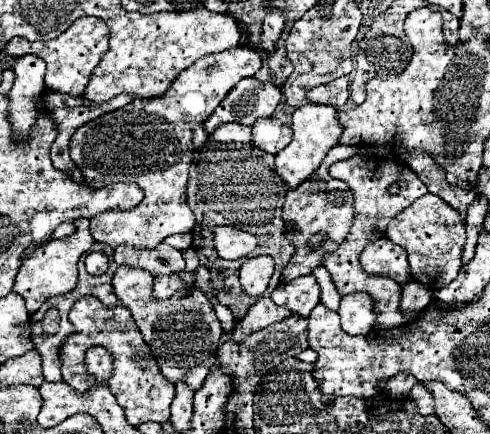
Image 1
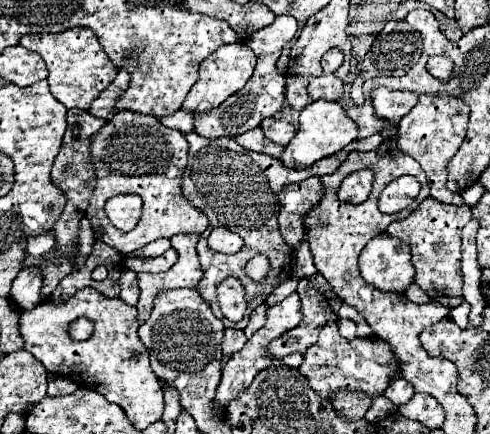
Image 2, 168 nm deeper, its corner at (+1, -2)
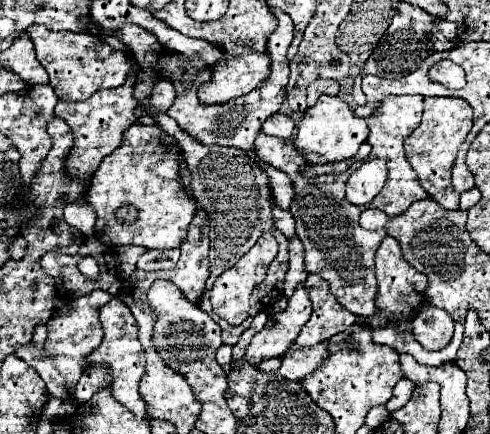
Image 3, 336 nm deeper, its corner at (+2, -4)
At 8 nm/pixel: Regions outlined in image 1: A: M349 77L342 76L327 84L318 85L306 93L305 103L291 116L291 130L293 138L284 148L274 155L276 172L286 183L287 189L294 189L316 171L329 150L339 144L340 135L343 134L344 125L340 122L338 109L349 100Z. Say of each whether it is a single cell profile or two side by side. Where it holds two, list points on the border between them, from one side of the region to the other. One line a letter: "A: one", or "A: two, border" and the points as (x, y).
A: two, border (309, 103), (326, 103), (333, 105), (337, 109)

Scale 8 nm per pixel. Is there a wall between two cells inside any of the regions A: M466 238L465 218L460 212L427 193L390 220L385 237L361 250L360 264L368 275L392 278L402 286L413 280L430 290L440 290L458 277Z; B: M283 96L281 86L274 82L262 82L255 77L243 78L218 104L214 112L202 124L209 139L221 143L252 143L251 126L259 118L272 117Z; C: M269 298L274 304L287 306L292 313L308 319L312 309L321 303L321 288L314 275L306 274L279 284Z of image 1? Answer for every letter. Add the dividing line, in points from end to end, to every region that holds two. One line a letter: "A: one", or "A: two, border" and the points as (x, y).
A: two, border (384, 237), (397, 243), (406, 253), (412, 279)
B: two, border (250, 127), (233, 121), (226, 122), (220, 124), (211, 135)
C: one

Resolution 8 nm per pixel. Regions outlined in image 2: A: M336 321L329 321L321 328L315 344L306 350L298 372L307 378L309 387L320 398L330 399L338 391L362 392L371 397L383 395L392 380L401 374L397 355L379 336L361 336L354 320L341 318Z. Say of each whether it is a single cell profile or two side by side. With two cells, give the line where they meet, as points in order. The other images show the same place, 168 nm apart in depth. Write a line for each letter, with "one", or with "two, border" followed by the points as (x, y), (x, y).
A: two, border (336, 322), (338, 332), (345, 338), (351, 339), (359, 335)

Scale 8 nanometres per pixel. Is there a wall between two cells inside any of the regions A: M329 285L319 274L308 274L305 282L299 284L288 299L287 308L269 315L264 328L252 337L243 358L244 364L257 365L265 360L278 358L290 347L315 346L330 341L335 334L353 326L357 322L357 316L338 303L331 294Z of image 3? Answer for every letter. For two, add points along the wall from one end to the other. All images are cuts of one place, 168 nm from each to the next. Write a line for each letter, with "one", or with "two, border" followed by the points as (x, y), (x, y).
A: two, border (303, 283), (311, 302), (312, 310), (291, 346)

